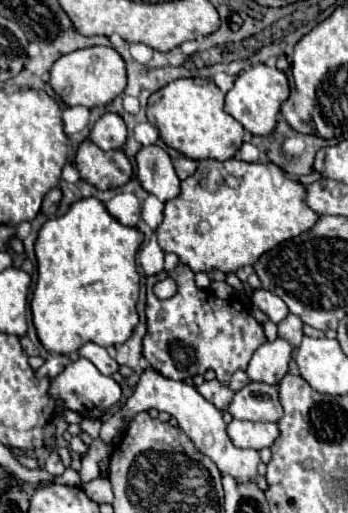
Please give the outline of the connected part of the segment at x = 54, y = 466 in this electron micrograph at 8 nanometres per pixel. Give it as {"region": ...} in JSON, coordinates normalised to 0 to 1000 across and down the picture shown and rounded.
{"region":[[[158,877],[147,881],[147,889],[141,889],[135,901],[129,901],[129,916],[147,920],[147,924],[158,924],[158,928],[175,928],[175,924],[181,924],[187,908],[175,904],[175,893],[170,893],[170,885],[164,885]]]}

